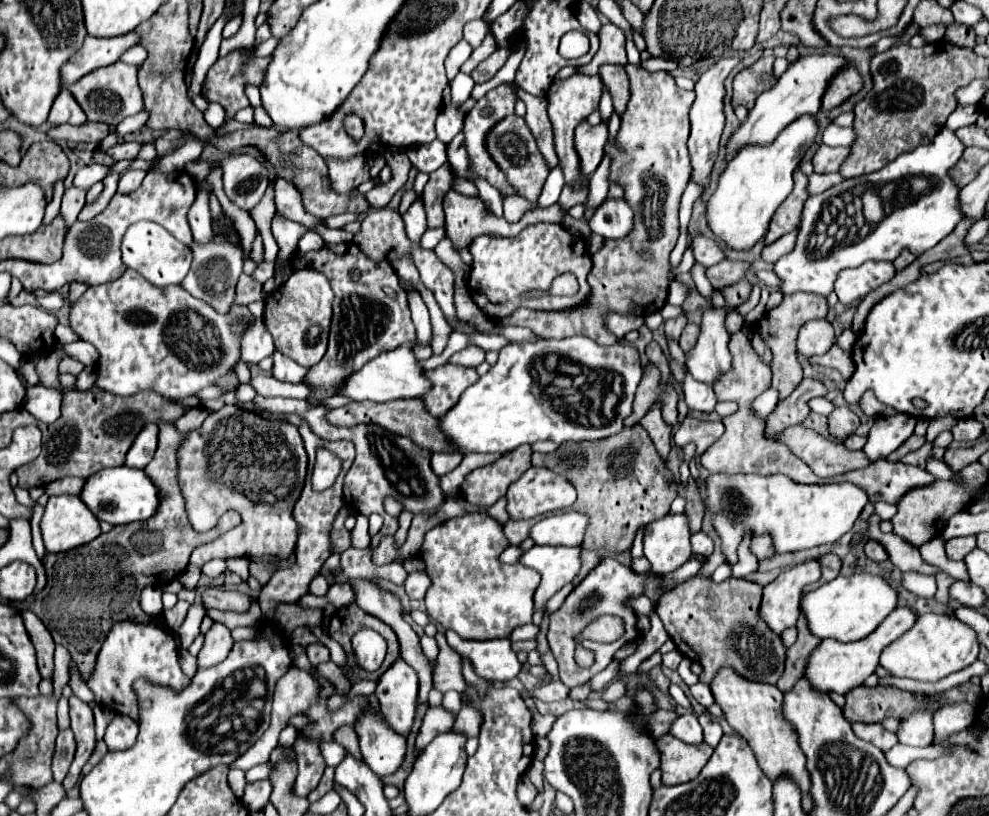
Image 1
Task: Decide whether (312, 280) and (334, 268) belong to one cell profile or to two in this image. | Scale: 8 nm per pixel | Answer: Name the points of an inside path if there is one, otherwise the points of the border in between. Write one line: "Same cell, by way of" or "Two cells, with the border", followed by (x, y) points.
Two cells, with the border (291, 274), (296, 269), (303, 268), (303, 266), (315, 266), (322, 270), (325, 276), (329, 278), (330, 285), (336, 295), (332, 303), (333, 314)

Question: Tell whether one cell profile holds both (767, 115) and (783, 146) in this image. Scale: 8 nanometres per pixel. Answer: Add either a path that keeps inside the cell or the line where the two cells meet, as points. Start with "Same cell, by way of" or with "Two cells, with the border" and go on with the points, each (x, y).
Two cells, with the border (727, 164), (740, 152), (740, 149), (752, 145), (770, 145), (796, 119), (804, 115), (814, 116)

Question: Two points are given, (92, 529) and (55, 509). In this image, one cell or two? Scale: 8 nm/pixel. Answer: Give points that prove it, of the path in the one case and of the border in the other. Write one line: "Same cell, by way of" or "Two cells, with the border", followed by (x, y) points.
Same cell, by way of (73, 519)

